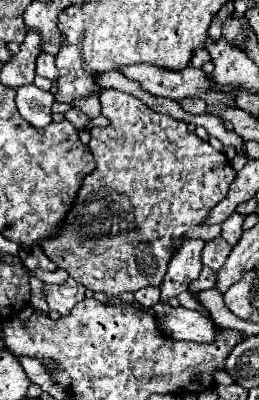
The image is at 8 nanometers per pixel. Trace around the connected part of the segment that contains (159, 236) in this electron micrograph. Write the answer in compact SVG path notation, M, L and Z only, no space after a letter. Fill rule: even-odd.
M102 90L100 102L102 114L110 120L110 126L90 130L92 140L88 148L94 154L96 168L84 176L58 232L42 240L40 246L58 268L64 268L82 286L94 292L102 290L120 296L128 290L136 292L140 288L162 284L174 250L180 248L190 228L206 224L204 218L208 218L212 208L226 198L230 184L236 180L236 170L228 164L228 158L222 152L210 146L208 140L190 132L186 122L158 114L138 98L118 90ZM108 260L116 262L114 272L108 270Z

